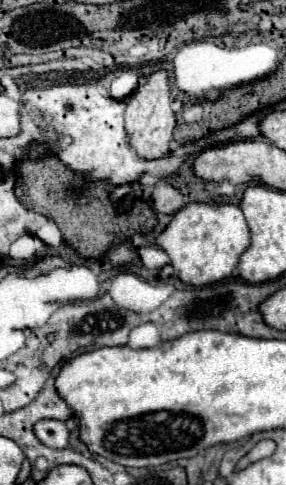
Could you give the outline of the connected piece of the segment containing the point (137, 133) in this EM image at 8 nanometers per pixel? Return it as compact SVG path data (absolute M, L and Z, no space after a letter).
M156 71L150 77L146 77L146 85L140 87L138 95L128 103L126 109L126 133L130 147L138 153L142 159L160 159L168 151L173 152L178 147L172 142L172 131L176 125L176 117L170 109L170 83L166 71Z

